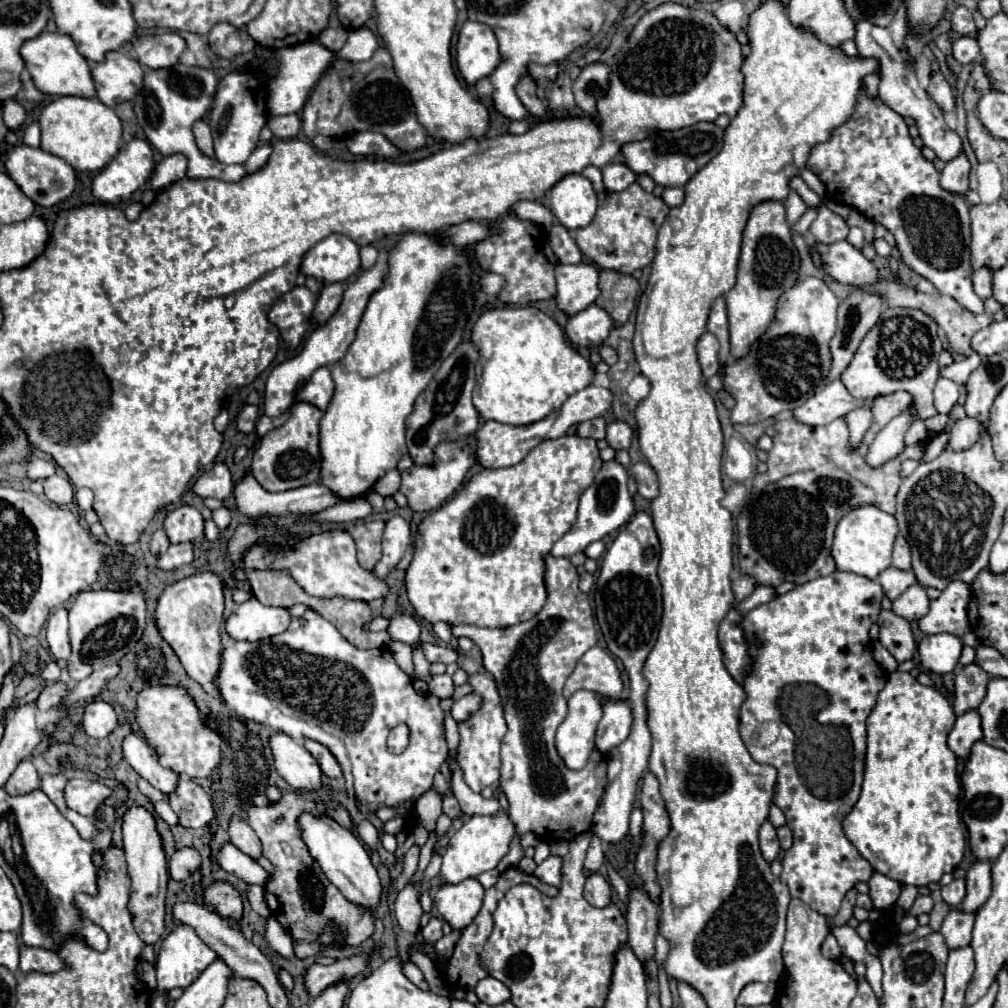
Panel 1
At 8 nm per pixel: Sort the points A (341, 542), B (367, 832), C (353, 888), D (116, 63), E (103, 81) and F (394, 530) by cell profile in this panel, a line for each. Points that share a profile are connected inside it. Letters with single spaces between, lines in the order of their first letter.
A
B
C
D E
F

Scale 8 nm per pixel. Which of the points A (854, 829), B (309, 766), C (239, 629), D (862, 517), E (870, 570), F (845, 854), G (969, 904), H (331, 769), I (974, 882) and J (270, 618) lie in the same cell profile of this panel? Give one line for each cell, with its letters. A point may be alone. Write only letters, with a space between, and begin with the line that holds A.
A
B
C J
D E
F
G I
H

